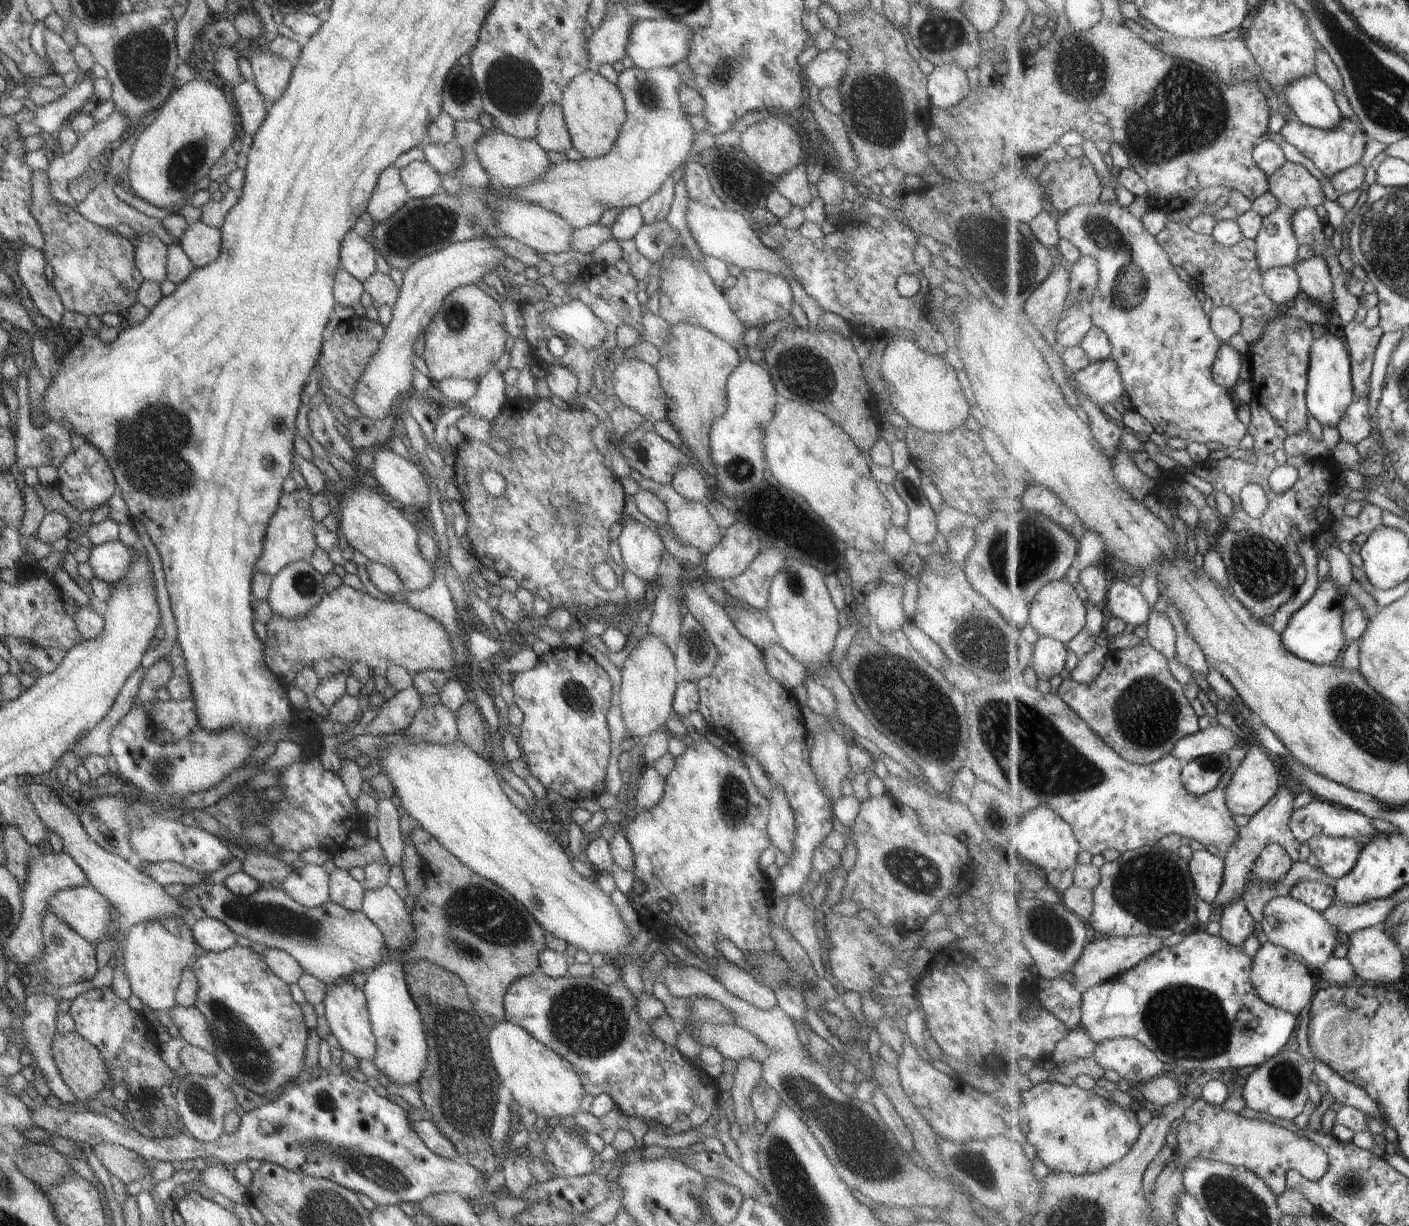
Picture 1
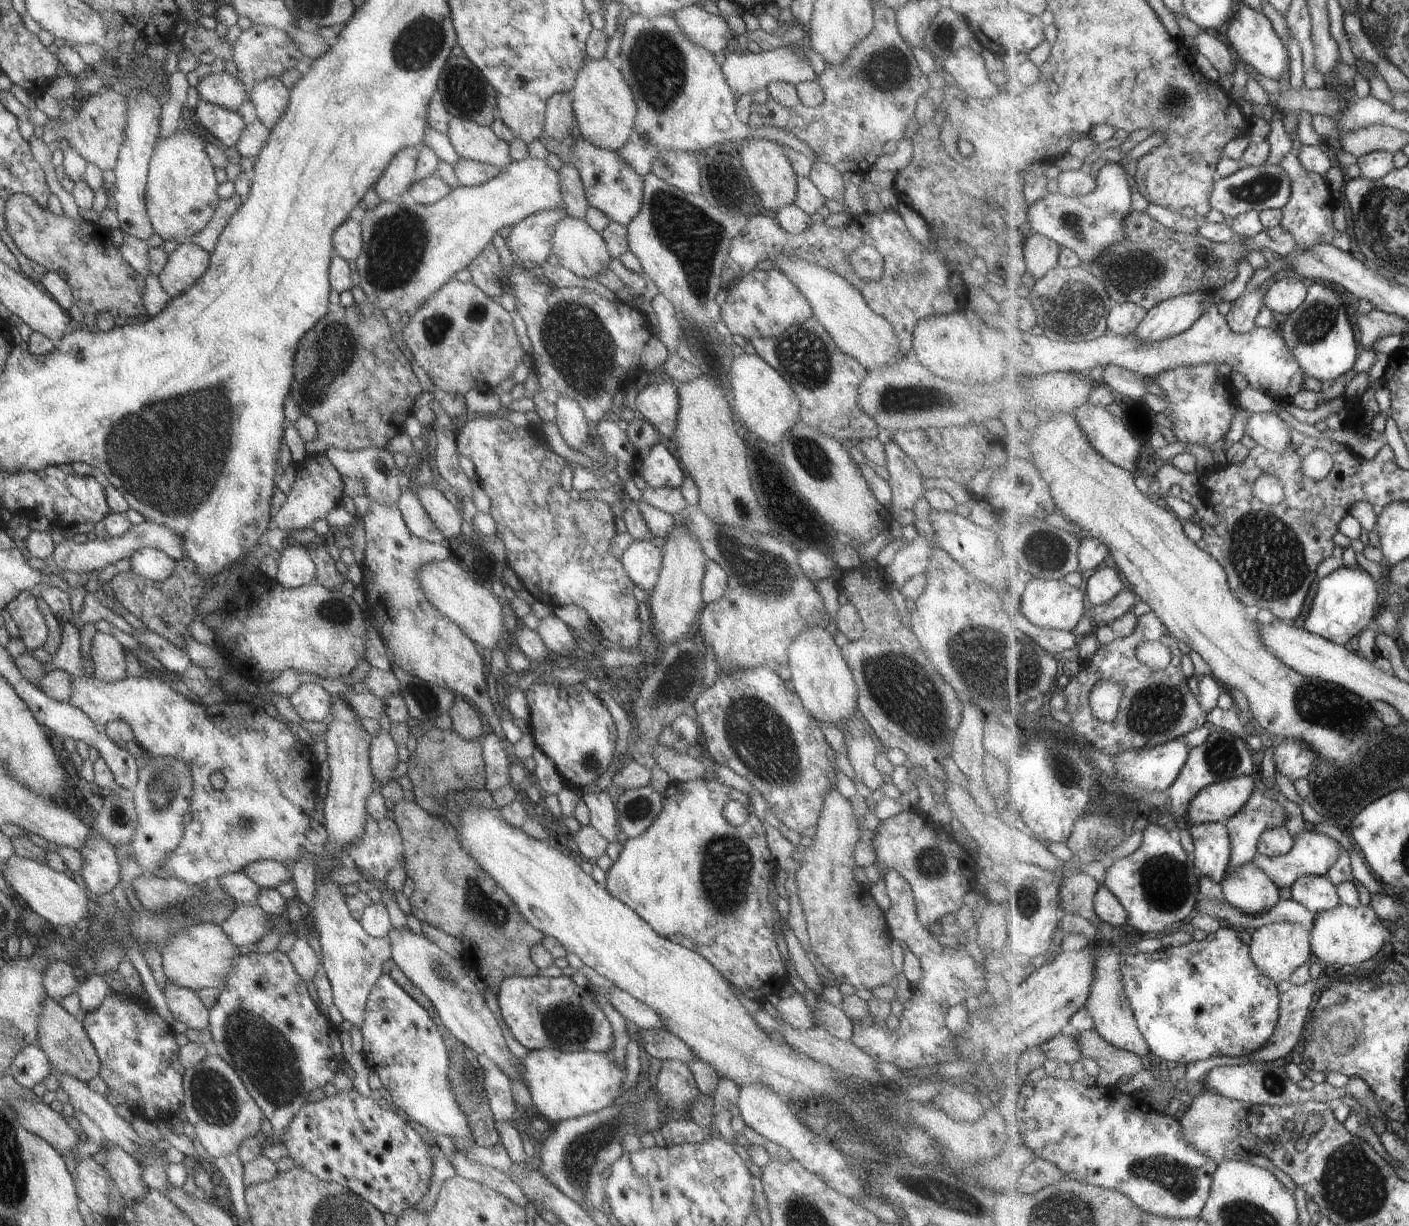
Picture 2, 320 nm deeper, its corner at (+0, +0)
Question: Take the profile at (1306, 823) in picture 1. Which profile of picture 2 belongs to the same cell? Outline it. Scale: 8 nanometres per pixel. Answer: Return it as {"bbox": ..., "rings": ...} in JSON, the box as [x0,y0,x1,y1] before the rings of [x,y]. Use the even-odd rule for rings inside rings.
{"bbox":[1226,790,1287,869],"rings":[[[1256,790],[1248,803],[1232,818],[1226,821],[1232,836],[1232,862],[1229,869],[1234,869],[1246,862],[1253,861],[1258,854],[1259,839],[1268,828],[1277,828],[1287,822],[1287,812],[1272,798],[1267,798],[1263,791]]]}

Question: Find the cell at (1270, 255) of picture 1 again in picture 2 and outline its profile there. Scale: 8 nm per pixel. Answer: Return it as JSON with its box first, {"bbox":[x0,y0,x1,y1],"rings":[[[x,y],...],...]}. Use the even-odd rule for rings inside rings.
{"bbox":[1226,289,1265,333],"rings":[[[1257,289],[1243,298],[1237,298],[1226,316],[1229,326],[1238,333],[1252,331],[1256,327],[1255,318],[1263,306],[1265,306],[1264,297]]]}

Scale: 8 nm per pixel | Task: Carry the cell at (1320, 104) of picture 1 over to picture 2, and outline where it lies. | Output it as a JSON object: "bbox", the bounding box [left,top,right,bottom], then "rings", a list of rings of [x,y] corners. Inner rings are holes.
{"bbox":[1226,2,1289,80],"rings":[[[1240,2],[1235,16],[1230,20],[1226,29],[1226,37],[1229,41],[1230,51],[1235,53],[1237,60],[1242,60],[1247,69],[1252,68],[1267,78],[1277,80],[1285,72],[1285,66],[1289,64],[1287,50],[1273,30],[1271,20],[1261,11],[1251,8],[1249,4]]]}

